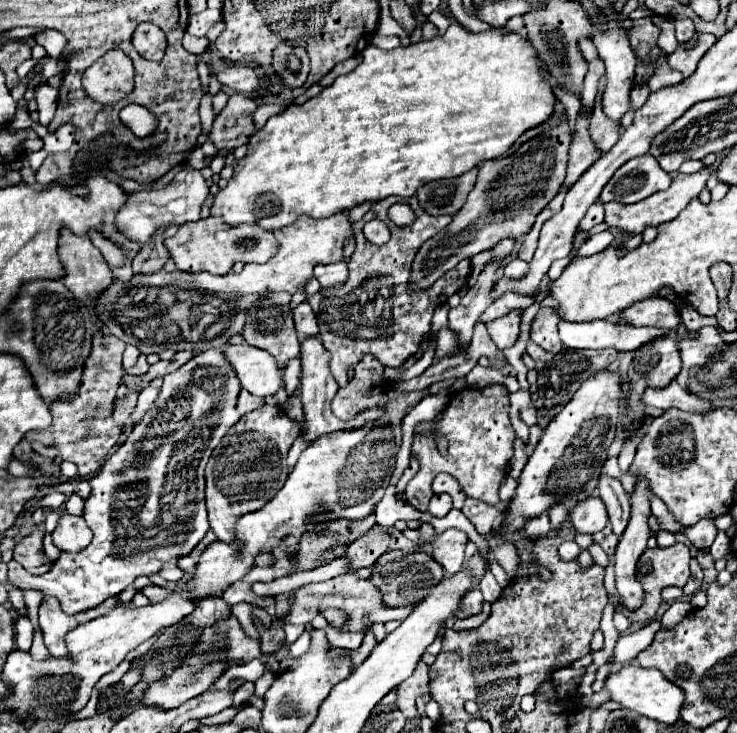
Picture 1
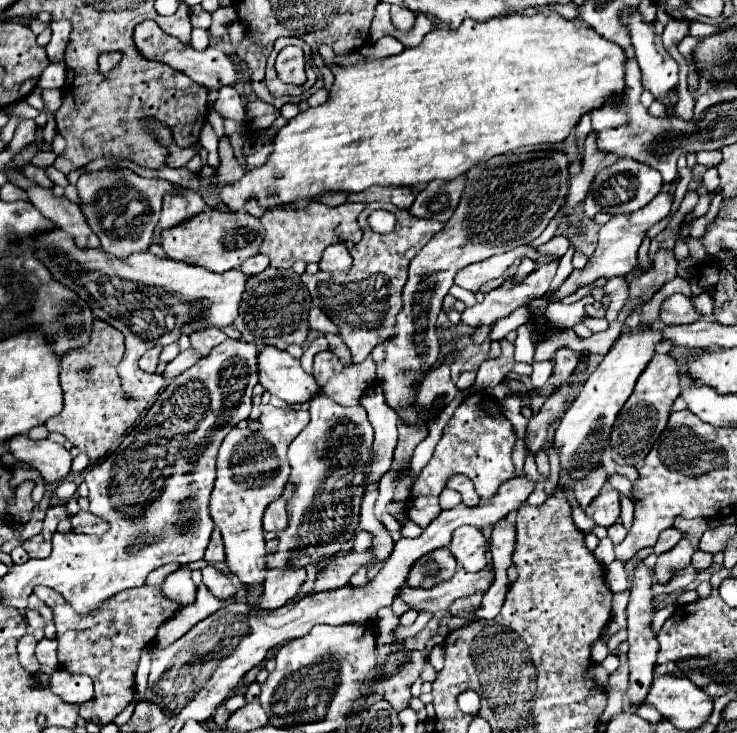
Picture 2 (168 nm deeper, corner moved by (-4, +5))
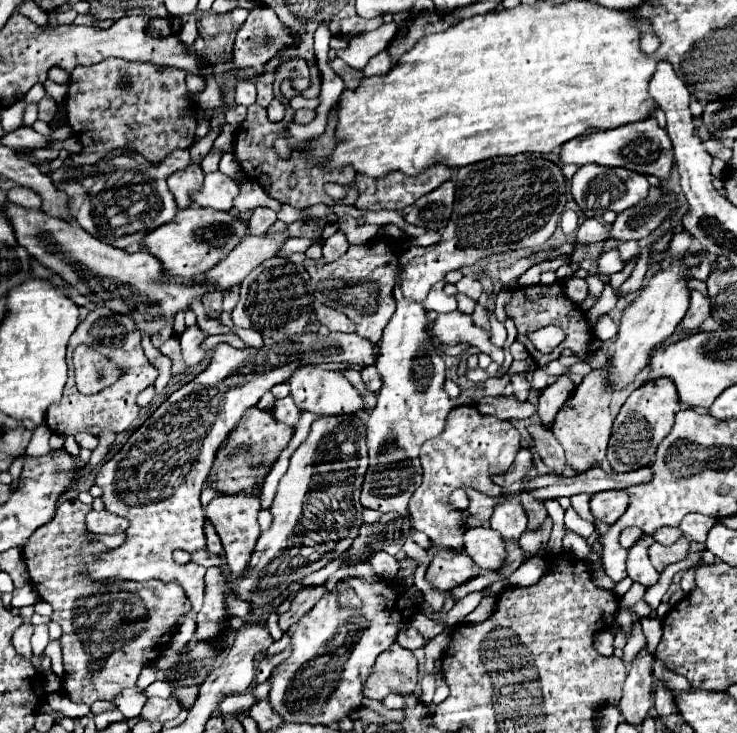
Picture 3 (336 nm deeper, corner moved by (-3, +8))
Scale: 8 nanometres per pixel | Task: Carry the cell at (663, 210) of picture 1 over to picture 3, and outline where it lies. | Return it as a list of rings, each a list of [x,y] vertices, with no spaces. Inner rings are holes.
[[[606,239],[604,247],[606,249],[616,249],[620,253],[620,259],[622,259],[624,265],[628,265],[640,251],[638,241],[610,241],[610,239]]]

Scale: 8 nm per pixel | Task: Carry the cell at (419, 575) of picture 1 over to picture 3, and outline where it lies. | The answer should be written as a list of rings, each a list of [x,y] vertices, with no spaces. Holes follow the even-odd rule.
[[[438,549],[426,569],[426,581],[440,591],[454,589],[474,575],[472,559],[466,553],[450,553],[450,549]]]

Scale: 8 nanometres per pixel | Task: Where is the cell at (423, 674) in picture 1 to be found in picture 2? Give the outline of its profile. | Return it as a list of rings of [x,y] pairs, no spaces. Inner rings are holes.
[[[415,650],[399,666],[399,670],[383,682],[383,698],[397,712],[407,708],[407,702],[411,700],[411,684],[419,678],[423,666],[425,666],[425,656],[423,656],[423,652]]]

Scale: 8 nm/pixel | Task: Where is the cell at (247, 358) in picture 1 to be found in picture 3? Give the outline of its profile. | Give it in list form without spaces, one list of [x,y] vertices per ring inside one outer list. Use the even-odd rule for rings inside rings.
[[[302,365],[302,369],[294,369],[294,377],[286,381],[290,387],[290,397],[302,411],[310,411],[314,415],[342,415],[342,413],[358,413],[364,409],[360,393],[338,373],[328,371],[318,365]]]

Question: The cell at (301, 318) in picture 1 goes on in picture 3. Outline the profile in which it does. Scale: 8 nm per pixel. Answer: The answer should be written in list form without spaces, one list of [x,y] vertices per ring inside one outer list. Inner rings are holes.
[[[320,307],[314,311],[316,319],[320,325],[326,325],[330,331],[342,331],[342,333],[354,333],[356,327],[354,323],[340,311],[332,309],[332,307]]]

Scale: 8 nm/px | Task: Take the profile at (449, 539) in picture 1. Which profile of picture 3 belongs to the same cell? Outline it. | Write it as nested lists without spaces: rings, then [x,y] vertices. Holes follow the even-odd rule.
[[[470,527],[464,533],[464,553],[482,569],[498,569],[506,557],[504,543],[490,527]]]

